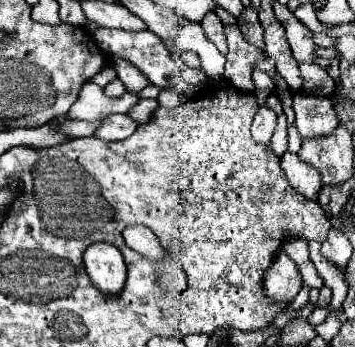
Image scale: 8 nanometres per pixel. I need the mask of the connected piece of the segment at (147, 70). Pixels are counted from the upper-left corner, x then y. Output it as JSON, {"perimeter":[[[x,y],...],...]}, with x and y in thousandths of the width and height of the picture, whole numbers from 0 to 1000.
{"perimeter":[[[279,78],[268,89],[268,118],[279,130],[279,141],[301,159],[301,164],[346,164],[358,176],[369,176],[414,228],[420,239],[431,245],[448,245],[448,251],[470,251],[470,245],[499,245],[504,233],[521,233],[521,239],[572,239],[577,233],[577,216],[572,205],[544,205],[532,193],[499,205],[487,187],[499,182],[499,170],[465,141],[465,130],[454,124],[454,112],[425,95],[425,89],[392,89],[392,95],[363,95],[363,89],[346,89],[346,84],[301,84],[301,78]]]}

